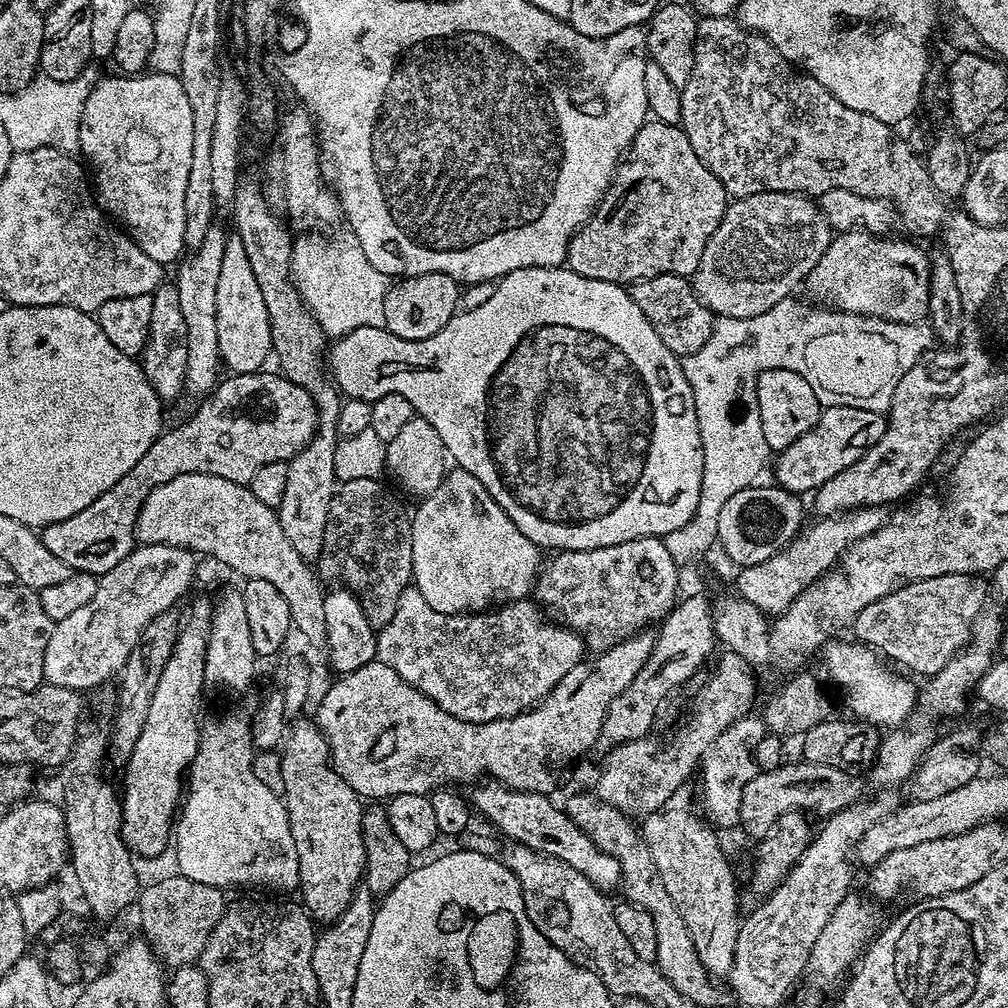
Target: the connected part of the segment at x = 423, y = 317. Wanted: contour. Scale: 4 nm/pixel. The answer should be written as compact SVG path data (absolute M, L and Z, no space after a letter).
M441 272L397 279L386 294L384 327L398 334L398 338L407 340L430 338L438 334L438 330L442 330L442 326L446 326L446 322L450 322L450 318L456 315L458 311L456 303L460 300L460 291L462 291L461 285L454 278Z

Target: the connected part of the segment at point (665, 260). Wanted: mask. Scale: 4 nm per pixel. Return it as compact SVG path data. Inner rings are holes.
M655 118L649 119L640 127L634 142L628 148L624 159L620 161L616 175L612 178L612 184L604 191L604 196L600 199L600 205L596 207L596 212L576 231L575 236L569 242L567 267L571 268L573 272L582 274L582 278L594 278L598 282L610 282L621 286L631 286L638 280L654 278L658 274L674 274L691 278L698 270L698 262L702 262L702 250L706 250L706 242L710 242L714 230L718 230L729 203L730 197L727 190L722 186L722 182L718 182L718 178L714 178L714 174L710 174L710 170L704 165L702 158L698 158L698 154L694 154L694 146L690 146L690 138L686 138L683 128Z

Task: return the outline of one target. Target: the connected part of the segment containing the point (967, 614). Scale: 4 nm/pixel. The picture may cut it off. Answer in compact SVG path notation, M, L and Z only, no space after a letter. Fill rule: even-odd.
M952 574L920 579L866 606L853 620L853 637L885 659L902 664L909 673L927 678L963 651L977 618L985 611L987 596L990 588L984 576Z

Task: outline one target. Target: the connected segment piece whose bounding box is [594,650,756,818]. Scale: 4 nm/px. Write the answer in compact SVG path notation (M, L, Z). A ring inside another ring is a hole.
M727 650L721 653L716 669L709 674L708 681L696 692L696 701L692 704L692 713L689 714L688 721L678 725L673 730L672 736L666 737L665 740L652 740L653 738L631 740L625 744L616 745L605 755L608 757L600 768L600 777L597 778L596 788L594 788L594 794L599 800L614 806L629 818L643 818L661 811L677 789L688 782L688 774L697 771L701 760L719 735L753 711L752 703L756 700L756 680L752 677L755 676L753 669L748 667L745 660L738 658L738 654Z

